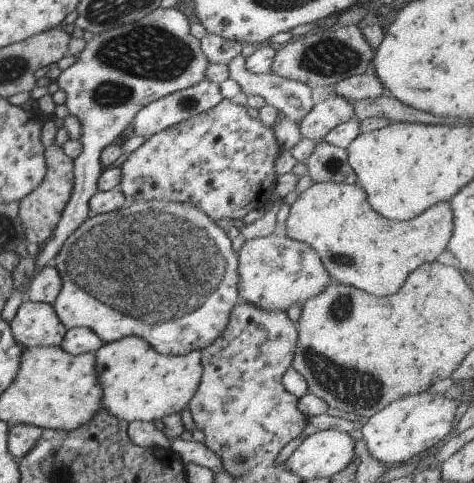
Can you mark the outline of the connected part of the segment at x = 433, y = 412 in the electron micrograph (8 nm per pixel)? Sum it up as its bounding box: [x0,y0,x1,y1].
[360,392,455,466]

